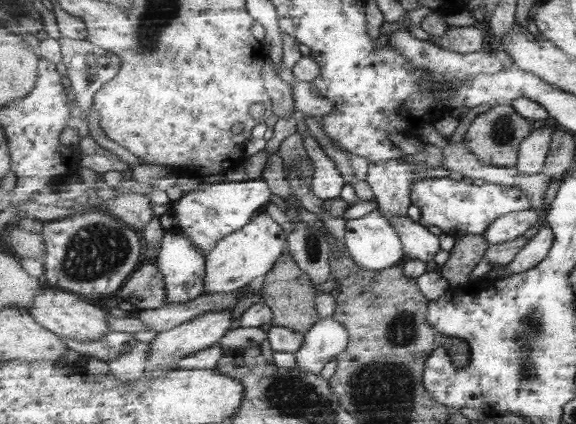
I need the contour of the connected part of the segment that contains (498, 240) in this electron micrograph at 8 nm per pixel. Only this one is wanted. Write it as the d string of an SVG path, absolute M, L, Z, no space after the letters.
M533 209L509 213L497 219L483 235L490 245L506 243L519 238L531 226L541 224L543 220L544 217Z

